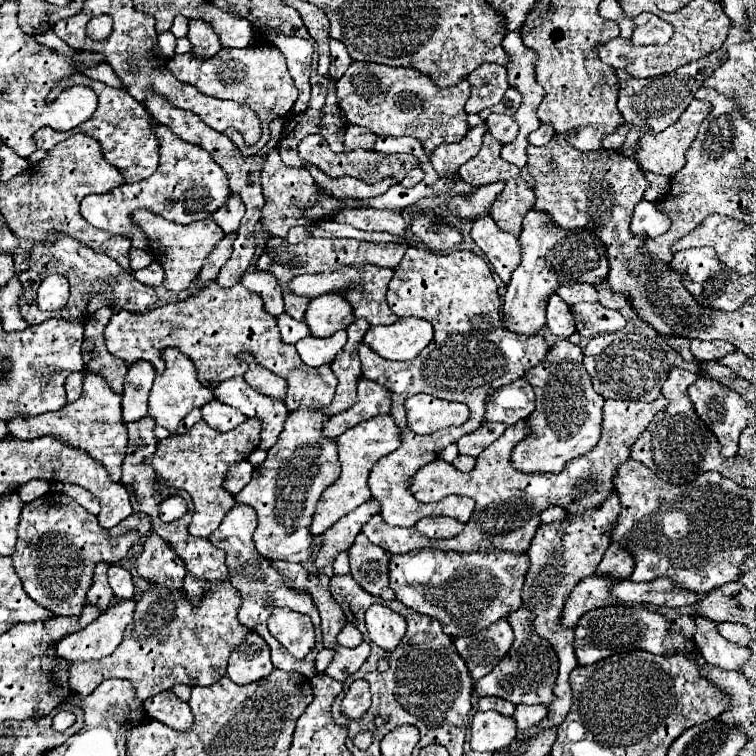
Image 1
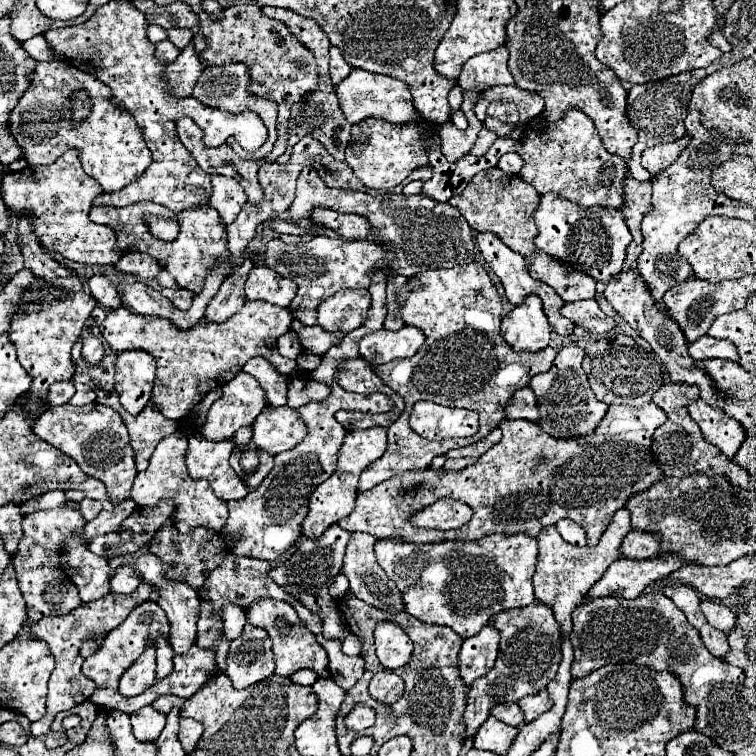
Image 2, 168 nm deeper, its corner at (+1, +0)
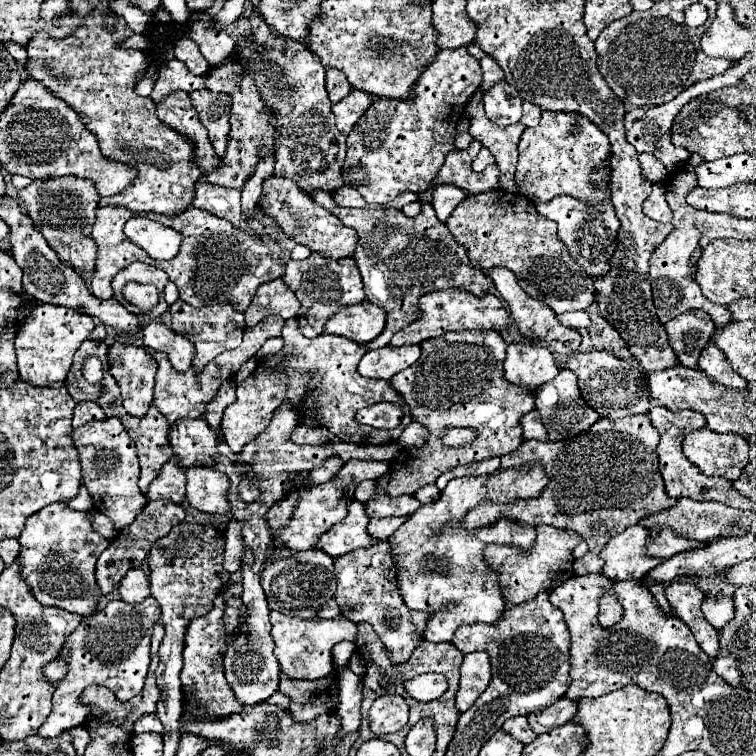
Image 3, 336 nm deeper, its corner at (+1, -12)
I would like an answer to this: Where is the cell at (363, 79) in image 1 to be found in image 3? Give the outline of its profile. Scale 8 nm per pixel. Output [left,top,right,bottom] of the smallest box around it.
[332,88,376,134]

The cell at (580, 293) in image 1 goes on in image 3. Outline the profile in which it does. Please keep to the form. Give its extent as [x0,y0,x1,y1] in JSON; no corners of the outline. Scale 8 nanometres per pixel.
[446,188,594,314]

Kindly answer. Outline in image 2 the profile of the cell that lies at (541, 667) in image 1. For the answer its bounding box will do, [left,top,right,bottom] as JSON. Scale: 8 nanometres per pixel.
[464,600,562,740]

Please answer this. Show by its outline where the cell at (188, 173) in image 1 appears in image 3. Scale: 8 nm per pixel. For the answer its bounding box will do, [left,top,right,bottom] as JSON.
[26,4,202,216]

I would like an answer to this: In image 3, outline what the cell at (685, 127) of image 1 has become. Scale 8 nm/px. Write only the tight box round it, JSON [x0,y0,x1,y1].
[638,152,668,184]

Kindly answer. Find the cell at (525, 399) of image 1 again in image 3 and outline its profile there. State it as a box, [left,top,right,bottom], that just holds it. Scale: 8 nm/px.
[520,410,548,442]

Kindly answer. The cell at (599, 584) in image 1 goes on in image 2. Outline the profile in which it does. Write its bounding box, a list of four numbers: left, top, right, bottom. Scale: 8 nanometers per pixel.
[586,556,684,598]

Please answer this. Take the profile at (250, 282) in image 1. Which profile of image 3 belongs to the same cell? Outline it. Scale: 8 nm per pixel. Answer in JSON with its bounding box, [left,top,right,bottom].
[244,278,300,326]

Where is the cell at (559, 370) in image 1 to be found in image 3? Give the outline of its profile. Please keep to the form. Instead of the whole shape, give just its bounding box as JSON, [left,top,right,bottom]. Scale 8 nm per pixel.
[536,368,600,442]

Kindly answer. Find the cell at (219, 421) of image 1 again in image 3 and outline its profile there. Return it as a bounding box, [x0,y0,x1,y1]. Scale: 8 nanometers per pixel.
[222,318,412,452]

